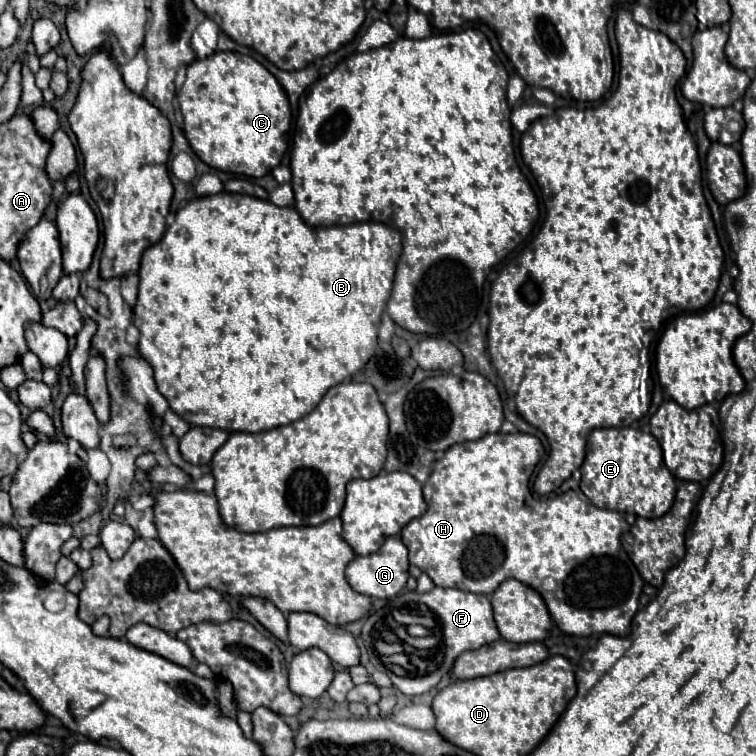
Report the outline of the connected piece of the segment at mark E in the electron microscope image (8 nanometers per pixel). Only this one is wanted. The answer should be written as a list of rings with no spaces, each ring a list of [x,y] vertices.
[[[594,429],[588,437],[586,459],[580,467],[582,493],[596,505],[618,513],[632,513],[644,519],[662,517],[674,501],[676,479],[664,467],[660,443],[640,429]]]

